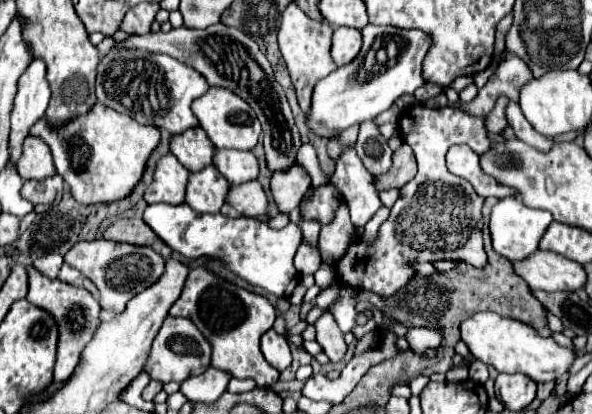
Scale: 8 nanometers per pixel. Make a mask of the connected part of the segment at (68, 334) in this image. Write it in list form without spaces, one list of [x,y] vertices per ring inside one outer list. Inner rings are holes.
[[[26,266],[28,270],[28,296],[26,300],[34,306],[40,306],[54,314],[58,326],[60,326],[60,344],[58,344],[58,358],[54,366],[54,380],[66,380],[74,372],[78,358],[84,350],[84,346],[92,340],[94,330],[98,328],[98,314],[100,314],[100,304],[94,300],[94,296],[80,286],[66,284],[58,278],[48,278],[42,272],[38,272],[34,266]]]

